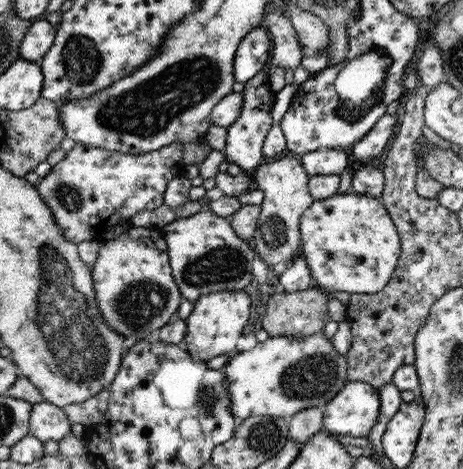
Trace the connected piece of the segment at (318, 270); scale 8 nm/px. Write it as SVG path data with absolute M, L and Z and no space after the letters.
M353 192L335 193L329 198L314 200L300 218L300 233L305 237L306 251L302 255L313 280L318 282L316 286L325 288L331 294L375 294L383 290L393 276L401 254L399 233L382 200Z

